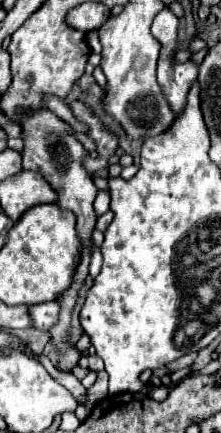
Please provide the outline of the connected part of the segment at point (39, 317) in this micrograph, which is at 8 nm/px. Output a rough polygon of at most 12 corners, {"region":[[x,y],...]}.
{"region":[[59,304],[29,306],[33,328],[47,330],[57,322]]}

